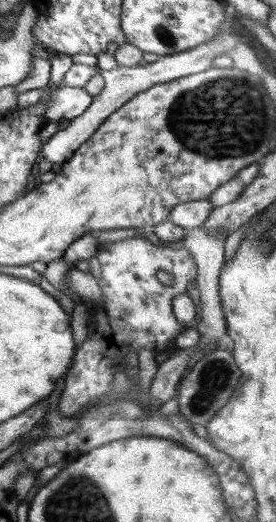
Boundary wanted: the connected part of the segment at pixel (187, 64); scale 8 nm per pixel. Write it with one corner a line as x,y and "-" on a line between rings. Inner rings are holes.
231,31
217,35
209,42
205,42
196,46
195,48
177,52
175,54
165,55
159,58
155,62
143,63
132,67
118,66
113,70
98,69
98,73
101,74
105,80
104,88
101,90
98,96
93,97
92,104
77,118
70,120
69,125
63,129
58,130
49,137
47,142
43,142
43,156
52,164
63,164
67,162
73,153
83,144
87,142
91,135
97,130
98,126
113,112
117,111
123,104
130,101
135,94
139,94
144,90
147,90
150,86
155,84
161,84
165,82
171,82
178,78
189,76
191,74
197,74
211,68
214,64
213,60
219,55
225,55
228,50
233,50
236,47
237,42
249,43
248,36
239,35
233,36

